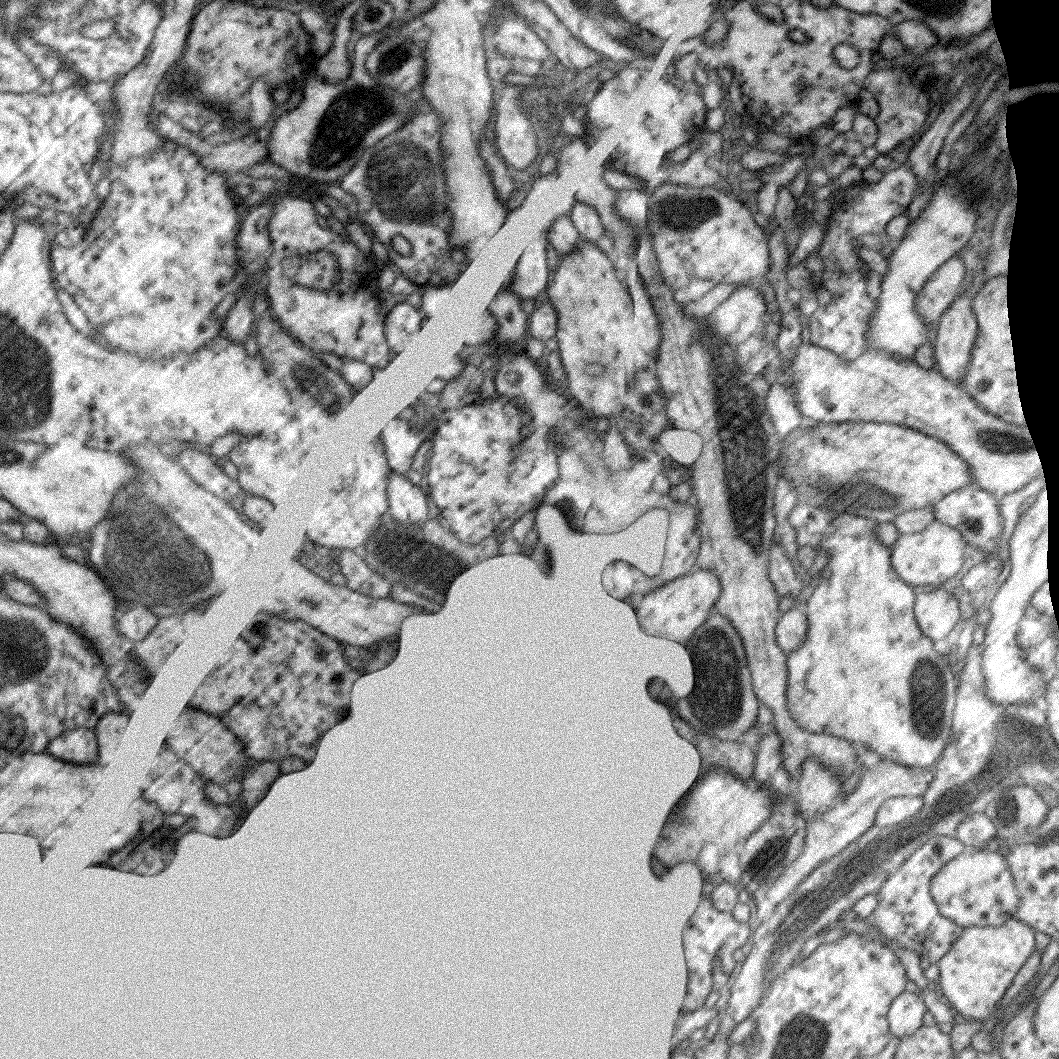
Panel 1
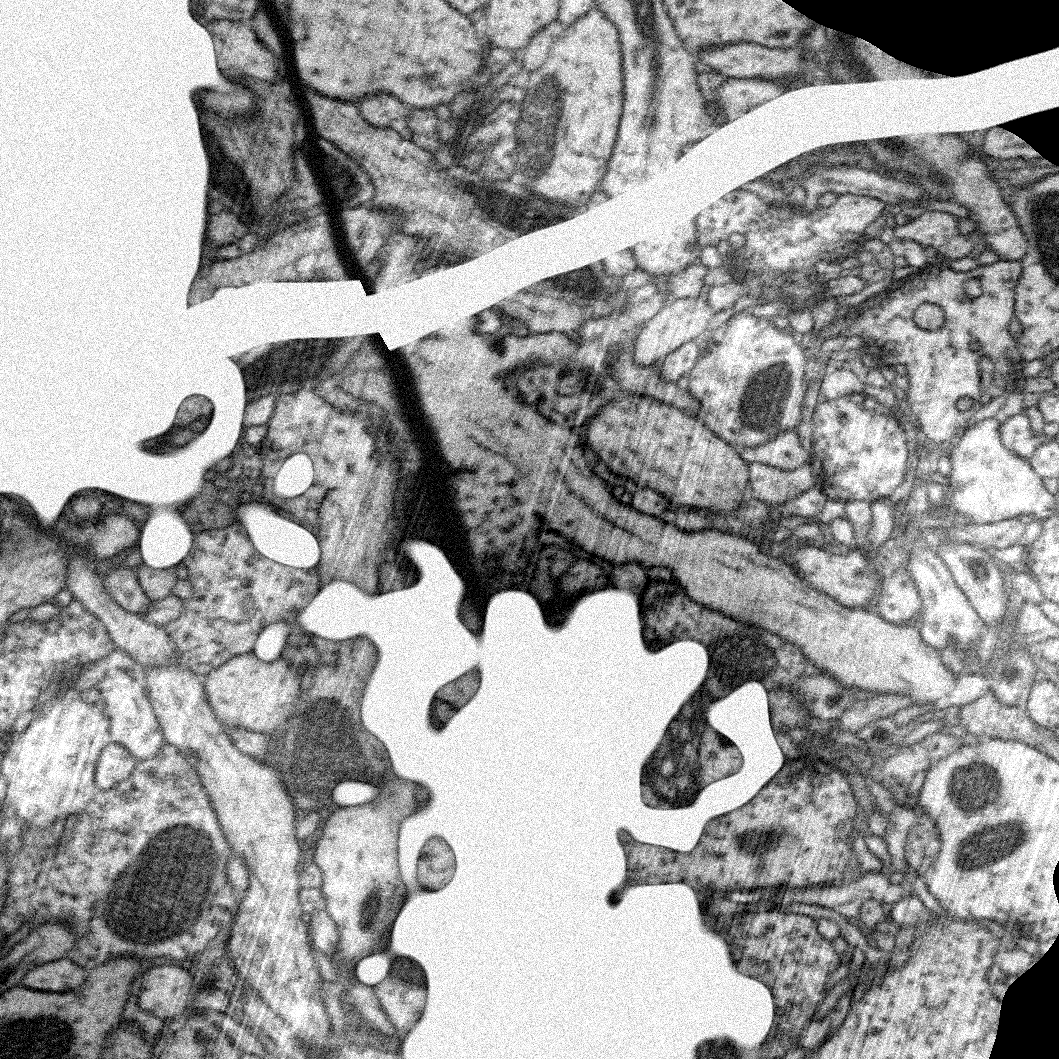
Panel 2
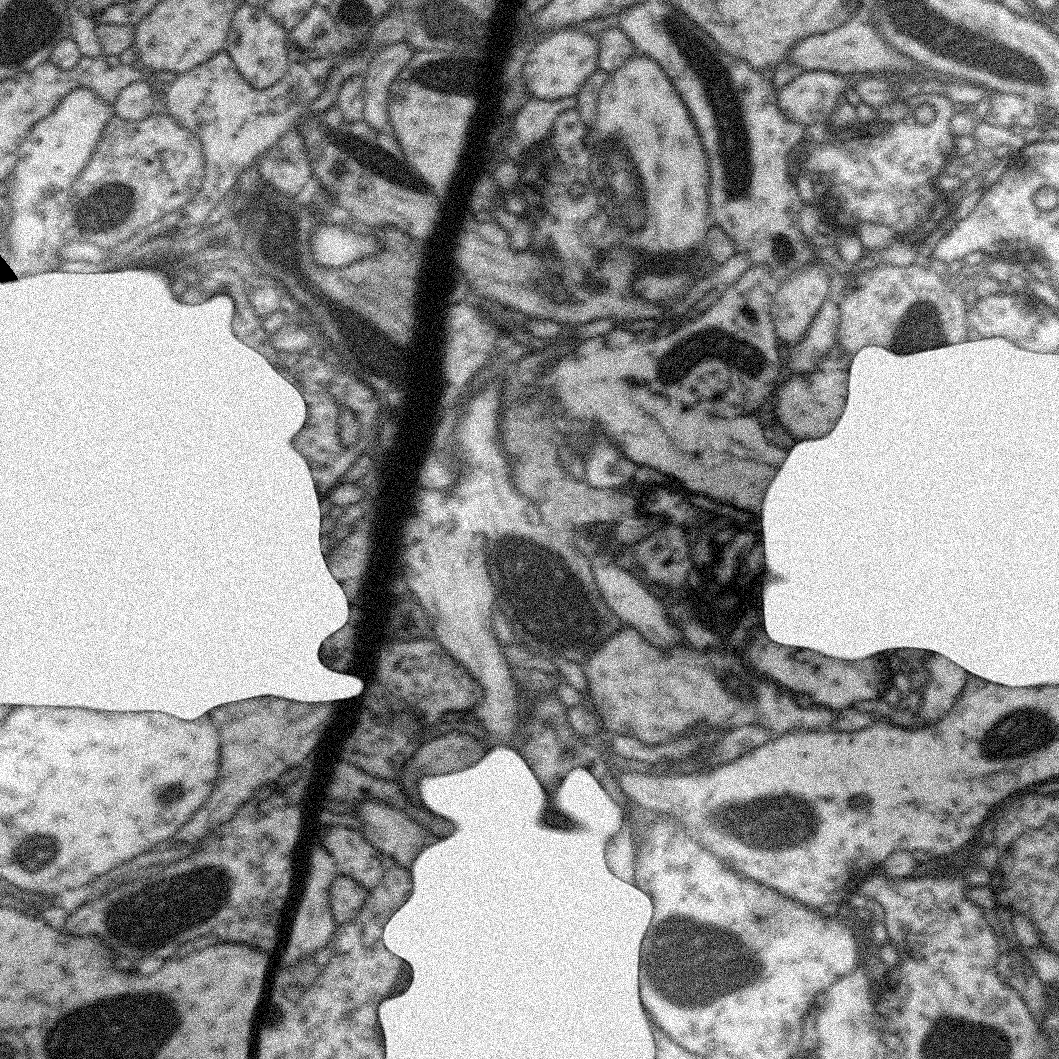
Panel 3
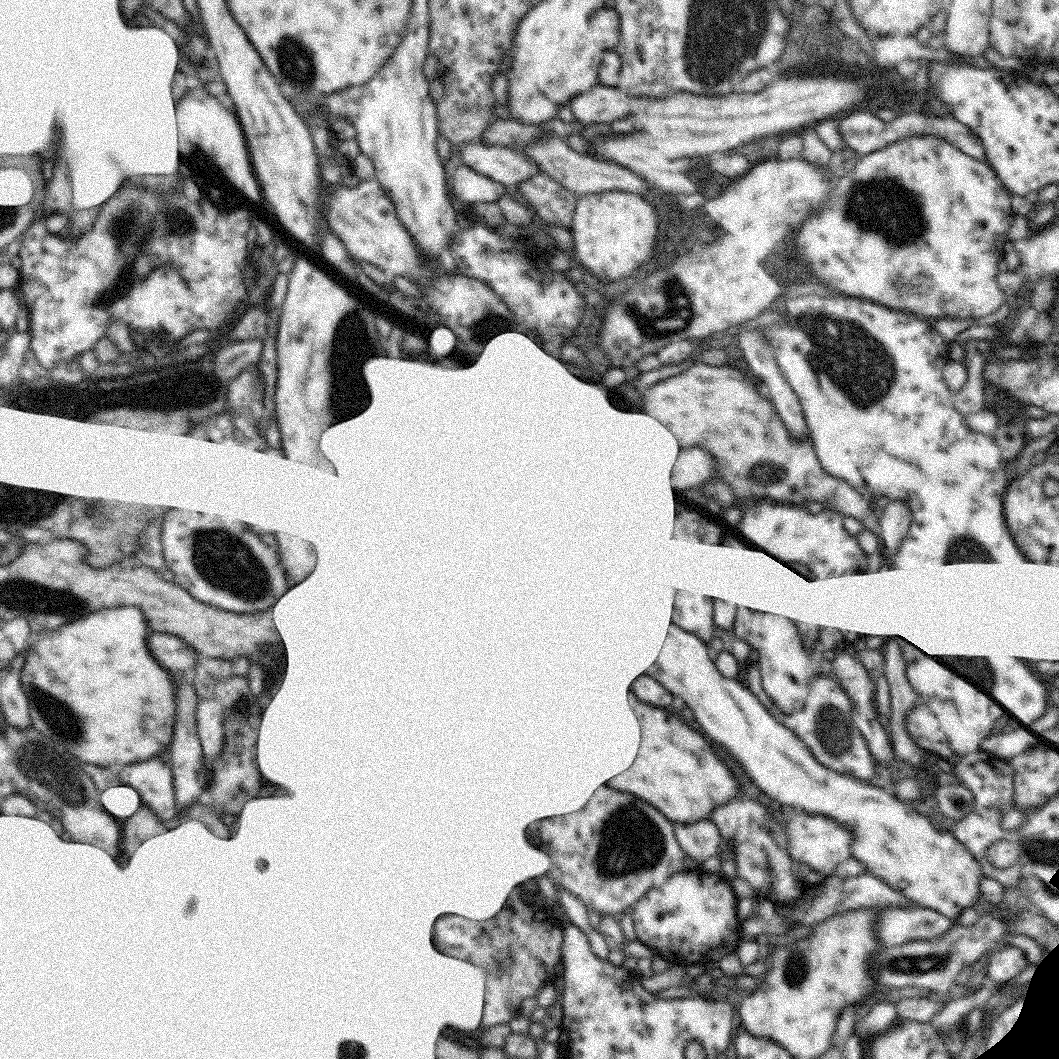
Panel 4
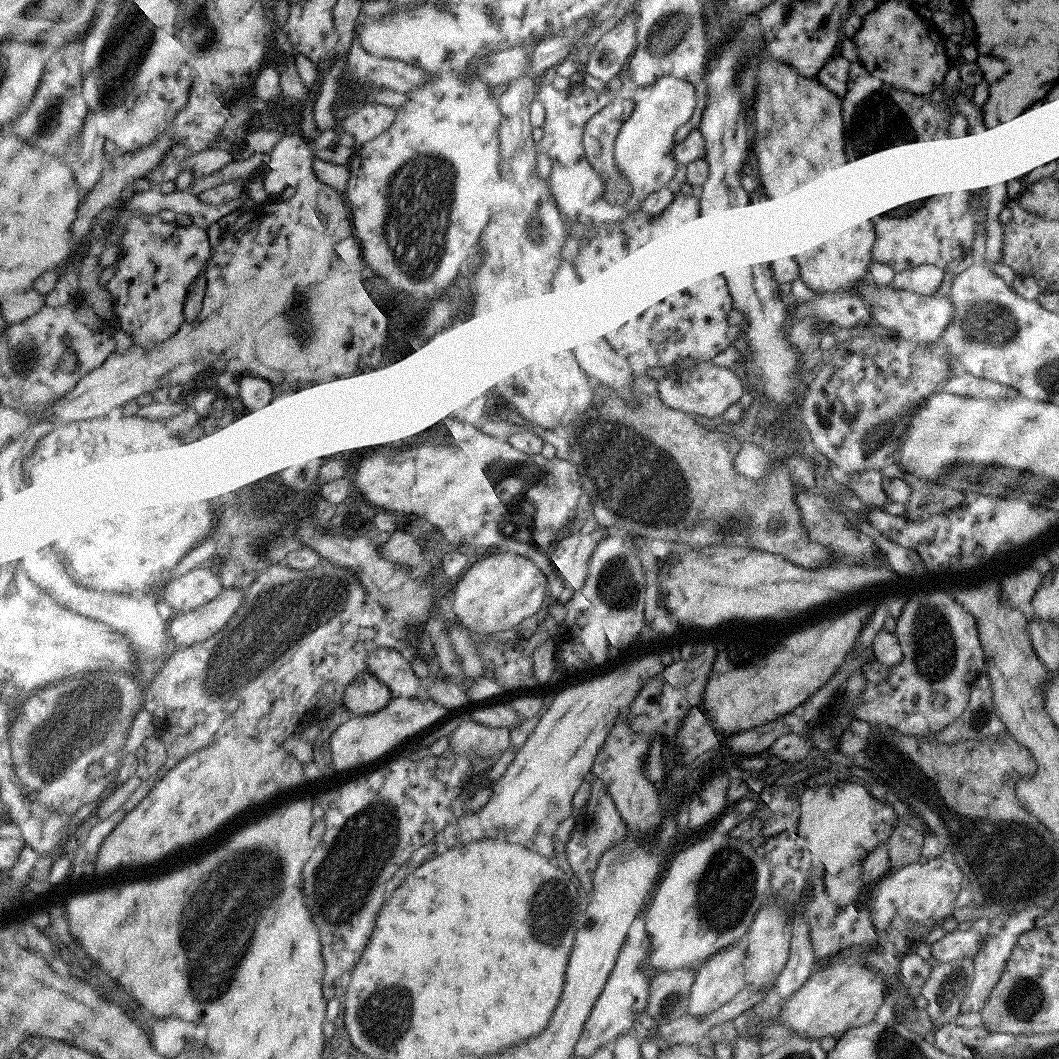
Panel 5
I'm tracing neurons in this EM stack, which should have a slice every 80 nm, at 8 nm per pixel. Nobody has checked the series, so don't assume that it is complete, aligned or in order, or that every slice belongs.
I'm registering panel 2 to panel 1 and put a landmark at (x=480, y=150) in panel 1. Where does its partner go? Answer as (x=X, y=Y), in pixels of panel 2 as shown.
(x=788, y=588)

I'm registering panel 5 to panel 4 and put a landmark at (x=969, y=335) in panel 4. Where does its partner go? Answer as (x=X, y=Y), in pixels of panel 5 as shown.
(x=328, y=138)

